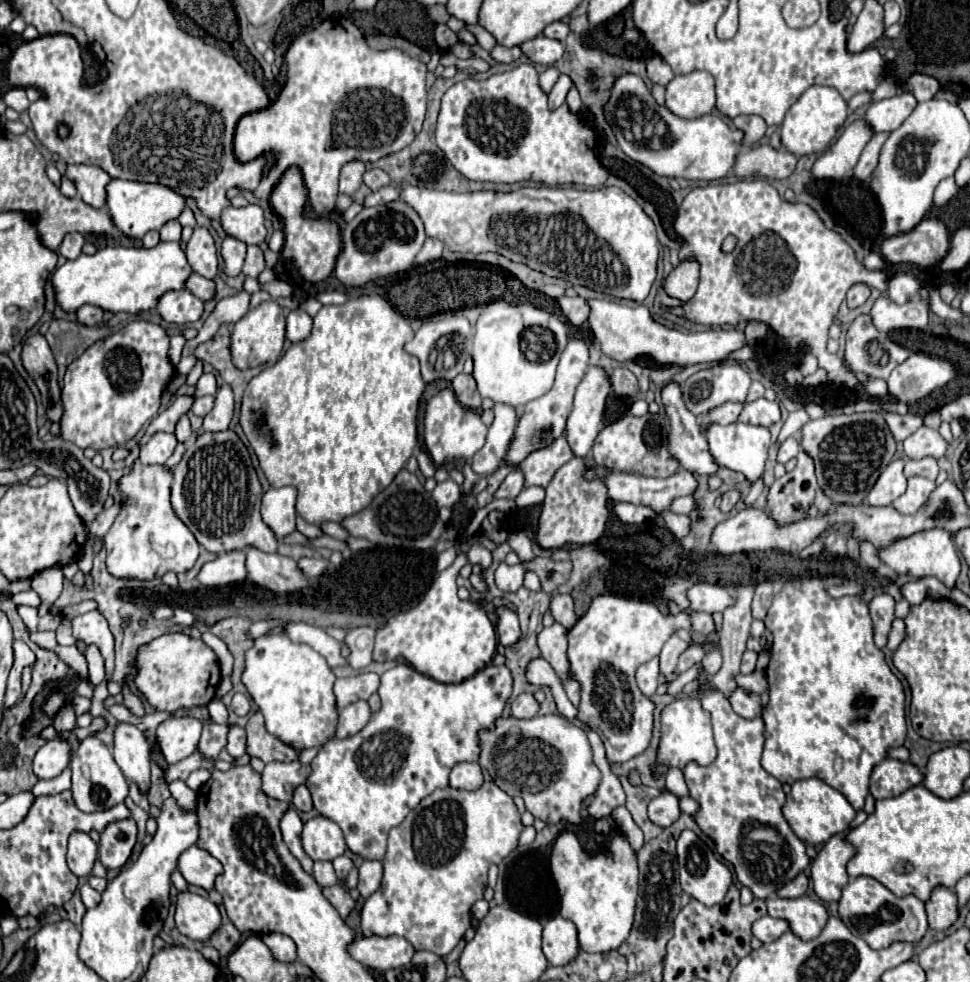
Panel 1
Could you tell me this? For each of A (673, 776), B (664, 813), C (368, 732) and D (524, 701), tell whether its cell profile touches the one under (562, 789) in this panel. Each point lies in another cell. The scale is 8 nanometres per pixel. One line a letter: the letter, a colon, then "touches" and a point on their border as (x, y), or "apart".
A: apart
B: apart
C: touches (478, 738)
D: touches (524, 718)

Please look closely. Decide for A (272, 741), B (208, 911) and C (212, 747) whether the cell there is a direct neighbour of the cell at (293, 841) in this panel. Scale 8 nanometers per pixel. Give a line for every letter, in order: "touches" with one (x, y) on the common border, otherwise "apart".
A: apart
B: apart
C: apart

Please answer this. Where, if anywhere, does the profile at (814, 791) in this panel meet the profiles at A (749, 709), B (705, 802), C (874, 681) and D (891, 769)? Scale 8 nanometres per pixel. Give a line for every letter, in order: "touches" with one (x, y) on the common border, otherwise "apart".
A: apart
B: touches (789, 824)
C: touches (829, 786)
D: apart

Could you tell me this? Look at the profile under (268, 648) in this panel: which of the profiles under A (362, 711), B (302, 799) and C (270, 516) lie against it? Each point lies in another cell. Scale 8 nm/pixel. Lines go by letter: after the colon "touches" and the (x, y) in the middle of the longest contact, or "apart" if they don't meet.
A: touches (335, 725)
B: apart
C: apart

